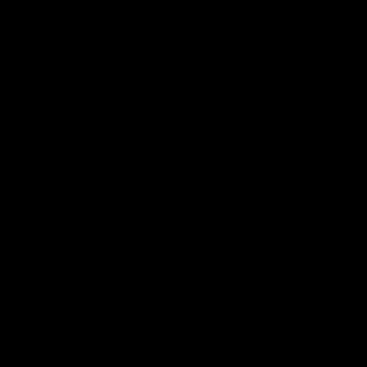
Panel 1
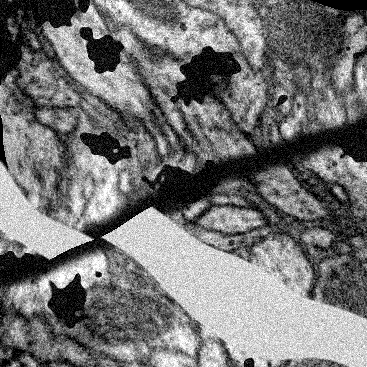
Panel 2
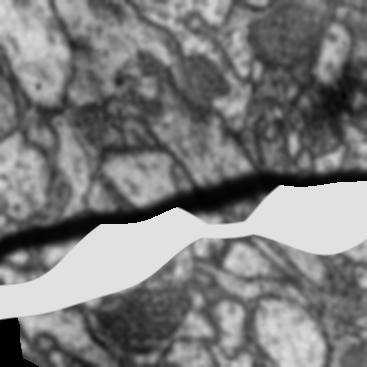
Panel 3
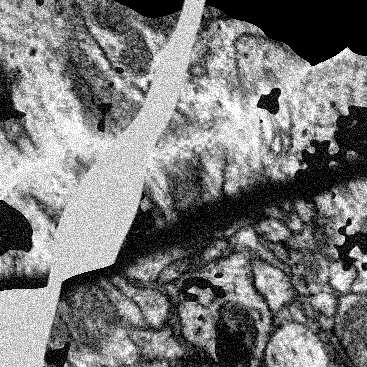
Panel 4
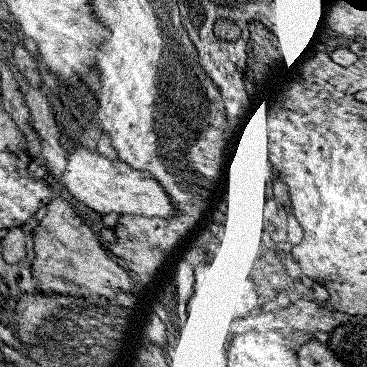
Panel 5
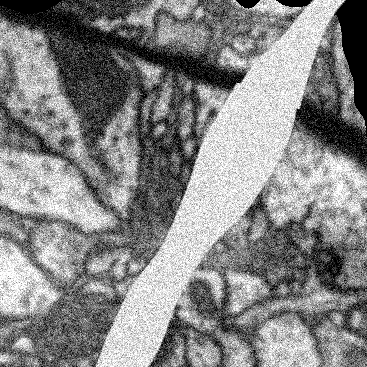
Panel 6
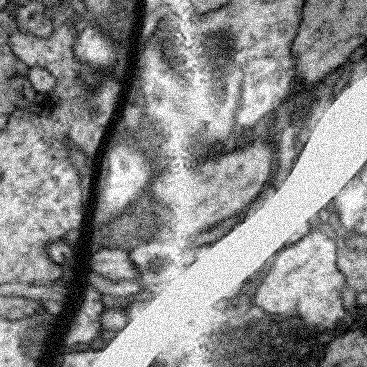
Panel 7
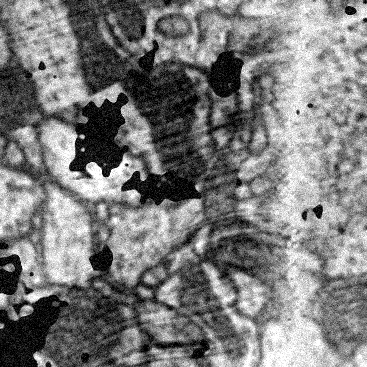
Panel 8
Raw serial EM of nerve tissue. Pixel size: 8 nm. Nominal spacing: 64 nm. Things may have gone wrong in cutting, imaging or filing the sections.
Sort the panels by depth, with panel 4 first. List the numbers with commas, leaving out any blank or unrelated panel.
4, 8, 5, 6, 7, 3, 2

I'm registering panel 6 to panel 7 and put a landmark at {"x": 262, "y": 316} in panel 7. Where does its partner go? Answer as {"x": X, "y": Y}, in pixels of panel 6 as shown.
{"x": 89, "y": 292}

